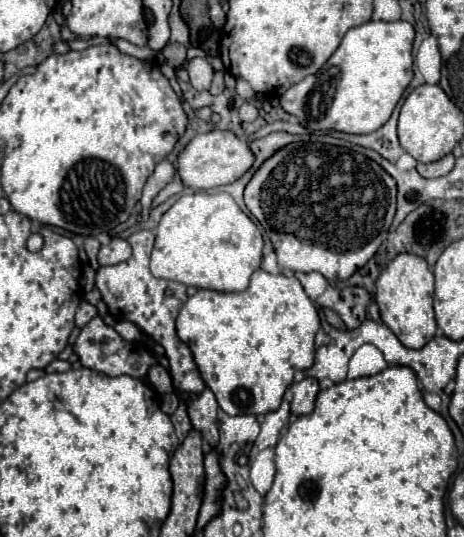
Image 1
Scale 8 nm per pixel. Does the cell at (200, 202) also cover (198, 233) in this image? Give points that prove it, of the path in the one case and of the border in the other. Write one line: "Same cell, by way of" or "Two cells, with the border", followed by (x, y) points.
Same cell, by way of (197, 218)

